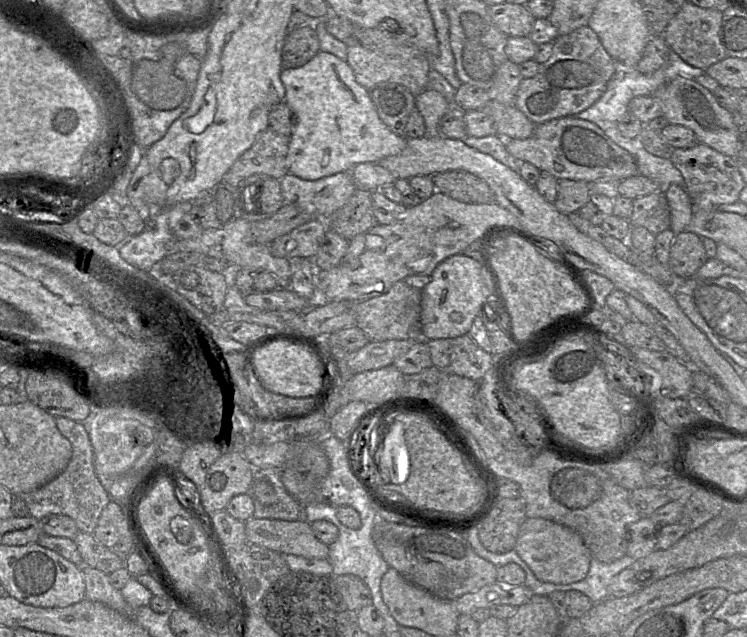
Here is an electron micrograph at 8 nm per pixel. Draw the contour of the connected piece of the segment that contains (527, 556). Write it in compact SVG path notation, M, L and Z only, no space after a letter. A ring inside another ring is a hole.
M527 518L522 523L514 550L538 580L552 584L572 584L583 580L592 558L576 531L543 518Z

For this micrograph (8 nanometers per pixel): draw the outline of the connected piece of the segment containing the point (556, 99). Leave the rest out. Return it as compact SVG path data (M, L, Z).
M589 26L559 35L553 41L552 55L539 65L537 74L522 79L514 106L536 125L582 112L604 93L615 73L615 62Z

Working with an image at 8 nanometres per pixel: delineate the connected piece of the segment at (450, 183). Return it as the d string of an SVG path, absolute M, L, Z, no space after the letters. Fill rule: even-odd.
M451 170L432 176L435 190L463 203L495 202L495 195L481 178L464 170Z

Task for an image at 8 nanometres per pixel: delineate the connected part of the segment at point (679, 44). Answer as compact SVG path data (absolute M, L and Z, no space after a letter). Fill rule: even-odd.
M686 1L679 12L669 22L662 37L670 49L687 64L705 70L727 57L720 38L721 22L721 9L701 8Z

